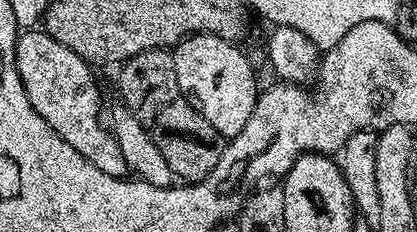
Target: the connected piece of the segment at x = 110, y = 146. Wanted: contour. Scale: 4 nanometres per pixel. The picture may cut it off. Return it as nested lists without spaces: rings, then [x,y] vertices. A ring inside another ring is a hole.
[[[40,27],[23,30],[17,36],[16,66],[22,79],[22,87],[30,99],[30,107],[34,107],[34,111],[38,111],[38,115],[46,119],[48,126],[58,135],[62,135],[62,139],[66,139],[66,143],[70,143],[70,147],[74,147],[74,151],[82,155],[82,159],[94,163],[98,171],[106,171],[106,175],[111,177],[124,177],[129,172],[118,143],[102,120],[102,113],[100,117],[100,89],[96,86],[95,75],[92,74],[95,73],[93,66],[83,61],[70,47],[66,47],[66,43],[58,43],[57,39],[52,38]]]

